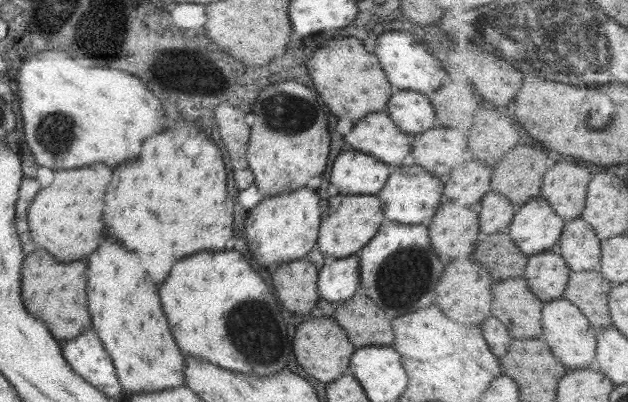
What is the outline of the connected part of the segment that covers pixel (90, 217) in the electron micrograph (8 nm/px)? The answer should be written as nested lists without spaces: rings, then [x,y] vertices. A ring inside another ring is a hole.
[[[90,164],[84,168],[58,170],[54,182],[48,188],[38,190],[28,206],[26,220],[30,238],[36,246],[48,250],[58,262],[72,262],[90,254],[102,240],[102,206],[104,188],[112,178],[112,170],[104,164]]]

